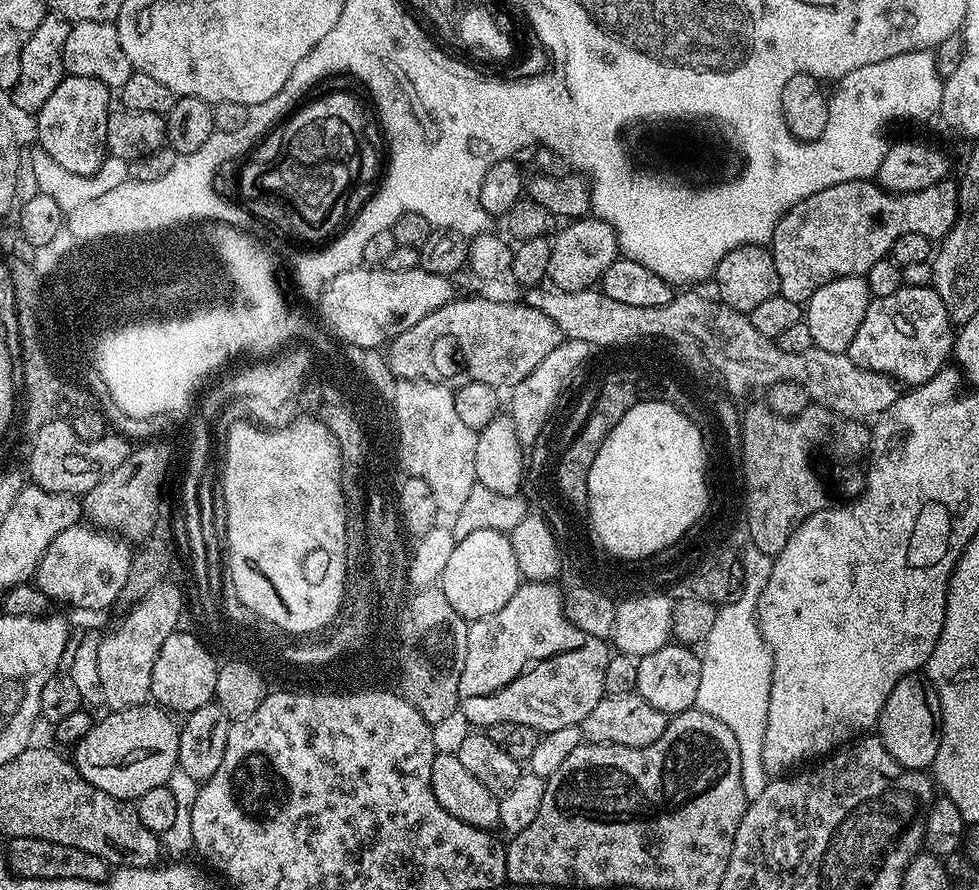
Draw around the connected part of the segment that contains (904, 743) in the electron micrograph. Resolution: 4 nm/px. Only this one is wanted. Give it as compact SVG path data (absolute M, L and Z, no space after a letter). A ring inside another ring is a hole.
M913 674L902 678L898 686L890 690L890 698L886 698L886 706L880 711L878 735L894 762L904 768L931 769L940 741L940 699L928 679Z

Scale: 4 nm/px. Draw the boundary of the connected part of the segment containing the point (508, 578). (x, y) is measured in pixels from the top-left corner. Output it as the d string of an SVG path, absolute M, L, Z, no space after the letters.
M478 530L456 542L446 570L442 570L439 586L447 592L450 606L458 610L464 619L481 620L506 606L520 589L522 577L518 570L518 558L514 558L512 541L498 530Z

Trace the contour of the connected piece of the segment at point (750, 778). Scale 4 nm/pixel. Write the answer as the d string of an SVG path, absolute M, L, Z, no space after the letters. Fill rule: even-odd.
M750 591L736 602L717 607L714 626L710 626L710 634L702 645L695 703L695 707L730 726L730 734L734 734L734 742L738 742L740 751L742 790L749 801L758 798L769 782L762 762L762 746L770 706L772 652L756 625L757 599L757 593Z

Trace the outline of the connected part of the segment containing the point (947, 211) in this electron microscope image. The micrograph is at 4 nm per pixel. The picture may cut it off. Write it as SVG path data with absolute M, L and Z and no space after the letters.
M851 180L850 182L842 182L841 184L830 186L828 189L820 190L810 195L805 200L798 202L791 208L791 211L778 221L776 229L773 232L770 241L770 251L774 258L774 266L778 266L778 282L780 283L780 295L790 298L790 302L803 305L814 294L814 290L818 290L822 286L826 286L826 282L836 280L840 276L863 276L867 277L870 266L874 266L874 262L885 259L892 251L892 244L902 238L902 234L922 234L927 240L939 242L944 239L944 235L954 226L958 215L958 188L955 183L941 182L939 184L931 184L929 188L923 188L917 192L888 192L881 188L879 183L867 180Z

